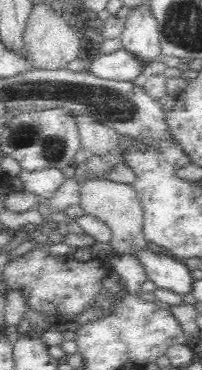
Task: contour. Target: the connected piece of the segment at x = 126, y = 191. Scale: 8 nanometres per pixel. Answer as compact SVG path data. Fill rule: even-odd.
M98 177L79 182L79 204L86 214L98 217L110 227L111 237L107 242L116 254L141 254L148 251L148 241L142 236L142 209L134 191L128 184L120 184Z

